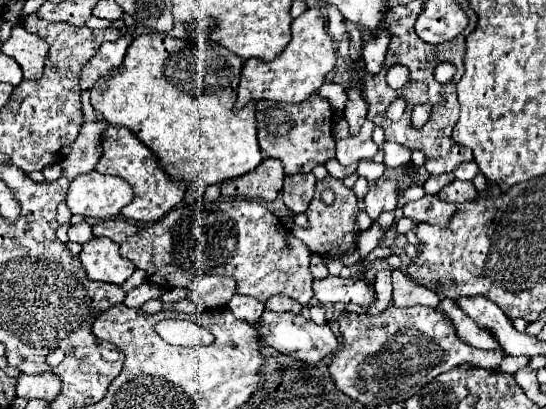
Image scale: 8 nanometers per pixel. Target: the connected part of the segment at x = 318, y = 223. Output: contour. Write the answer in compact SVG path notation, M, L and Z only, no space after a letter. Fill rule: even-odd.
M326 176L324 180L318 180L316 182L316 192L314 192L308 210L306 210L306 216L308 216L308 228L292 226L292 234L296 238L300 238L310 248L310 252L320 254L324 258L336 258L336 256L342 256L342 254L352 254L356 250L358 198L356 198L356 194L354 194L352 188L346 188L342 184L342 180L332 178L332 176ZM326 188L334 190L334 194L336 194L334 204L330 204L330 206L326 206L320 200L322 190L326 190Z

